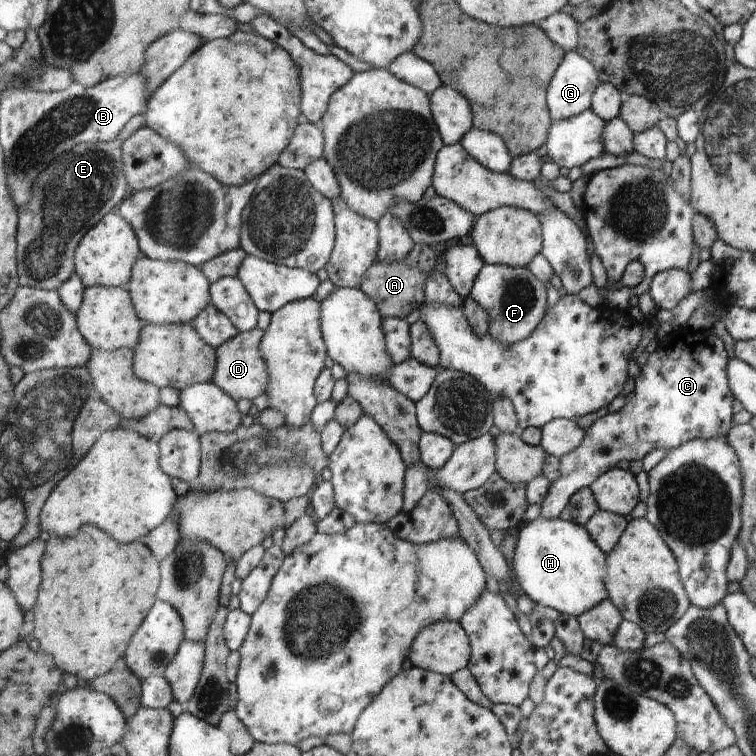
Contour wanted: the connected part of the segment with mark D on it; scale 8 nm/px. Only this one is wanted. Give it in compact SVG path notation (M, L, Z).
M256 328L251 332L238 332L231 340L217 348L218 368L214 376L214 384L236 401L246 399L253 401L256 396L267 390L270 382L266 364L259 350L263 338L263 330Z

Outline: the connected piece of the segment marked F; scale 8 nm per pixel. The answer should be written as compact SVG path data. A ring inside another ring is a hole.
M503 265L483 266L475 279L470 297L490 316L488 334L496 344L512 345L531 337L546 316L546 284L542 283L527 267Z

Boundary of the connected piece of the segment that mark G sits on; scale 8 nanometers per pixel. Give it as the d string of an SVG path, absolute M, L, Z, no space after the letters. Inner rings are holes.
M575 51L566 52L547 90L551 121L576 117L591 109L591 98L599 84L598 72L588 59Z

